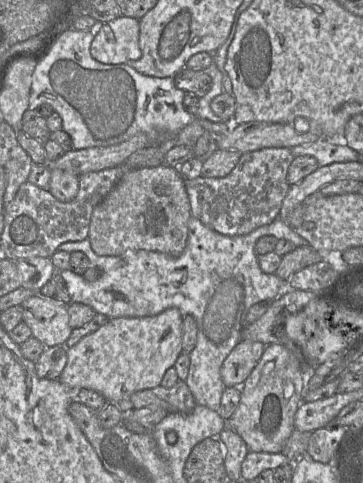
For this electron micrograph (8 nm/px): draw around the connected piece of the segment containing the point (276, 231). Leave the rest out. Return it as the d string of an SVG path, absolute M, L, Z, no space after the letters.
M191 216L187 245L178 257L146 250L127 251L118 256L99 256L93 251L90 241L85 239L63 243L58 249L69 253L83 252L92 267L101 271L100 277L95 281L86 281L72 270L58 273L66 284L71 303L86 304L109 319L155 316L168 308L179 309L183 317L193 316L198 334L196 346L189 354L191 364L185 383L197 405L218 412L226 388L220 374L221 366L242 340L242 331L248 326L246 316L249 309L256 303L275 300L281 286L281 279L276 273L264 273L259 266L255 245L263 236L286 239L296 247L309 246L286 221L279 218L249 234L229 237Z

